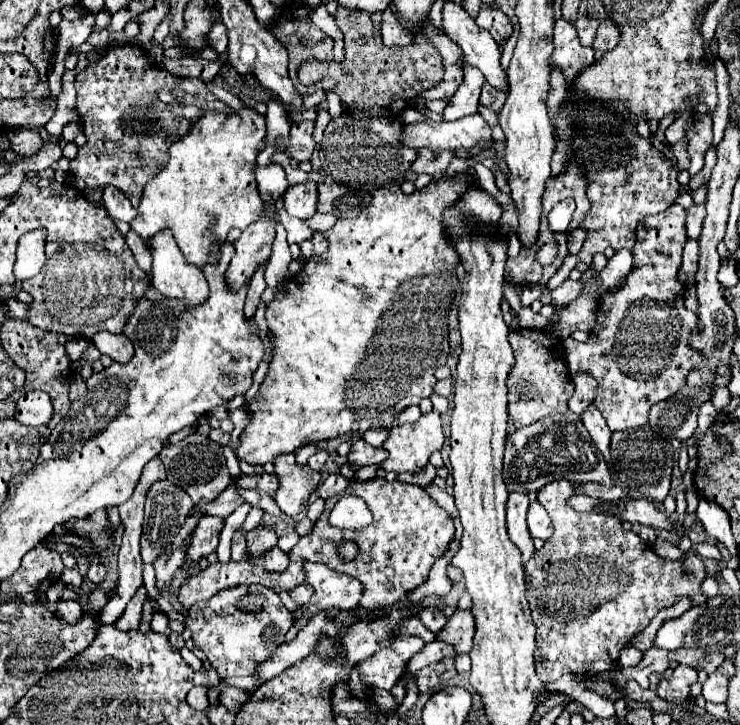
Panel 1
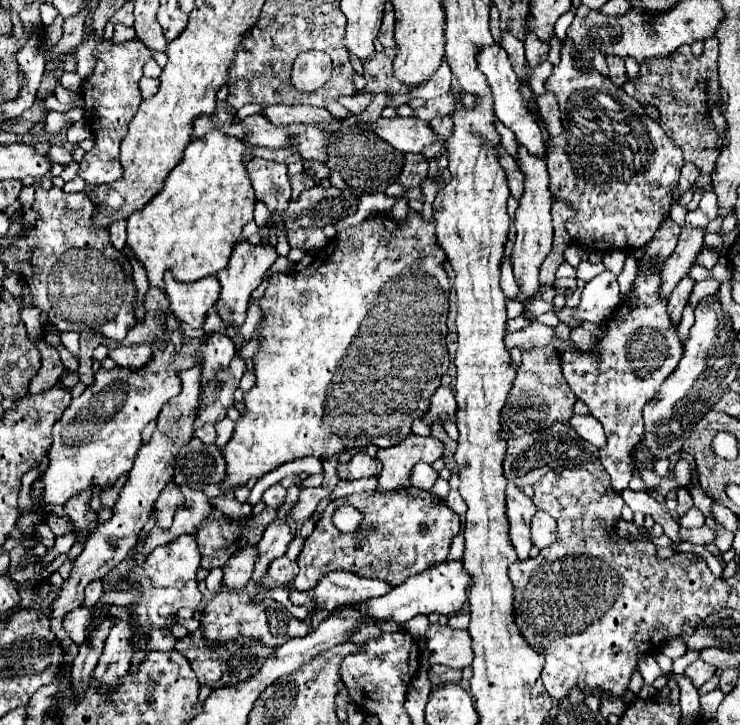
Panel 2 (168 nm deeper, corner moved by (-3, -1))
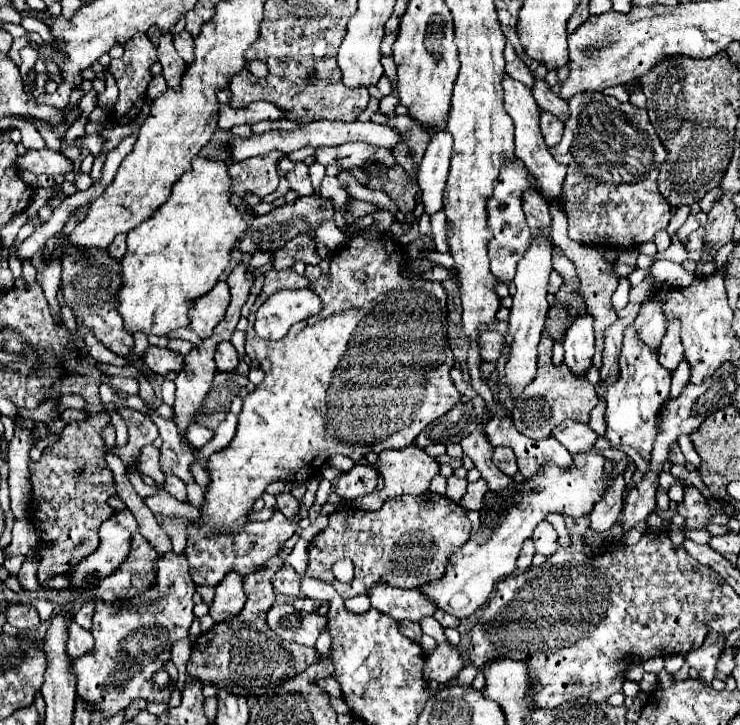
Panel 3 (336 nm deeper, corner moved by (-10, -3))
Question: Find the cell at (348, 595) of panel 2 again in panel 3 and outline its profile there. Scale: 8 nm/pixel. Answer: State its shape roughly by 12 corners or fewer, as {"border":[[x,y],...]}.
{"border":[[384,581],[368,589],[374,609],[396,621],[434,615],[418,589]]}

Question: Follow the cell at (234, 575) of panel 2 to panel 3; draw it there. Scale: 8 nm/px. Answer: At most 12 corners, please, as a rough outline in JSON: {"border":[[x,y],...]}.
{"border":[[236,571],[216,587],[210,615],[216,623],[236,615],[244,603],[244,577]]}

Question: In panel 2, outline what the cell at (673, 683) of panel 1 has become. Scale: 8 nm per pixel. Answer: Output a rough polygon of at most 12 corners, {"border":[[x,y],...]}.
{"border":[[695,661],[685,675],[695,687],[701,687],[715,675],[715,667]]}

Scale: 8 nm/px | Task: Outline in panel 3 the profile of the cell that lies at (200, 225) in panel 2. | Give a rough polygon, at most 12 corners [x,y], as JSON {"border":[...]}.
{"border":[[196,155],[128,233],[124,327],[190,323],[248,229],[226,159]]}

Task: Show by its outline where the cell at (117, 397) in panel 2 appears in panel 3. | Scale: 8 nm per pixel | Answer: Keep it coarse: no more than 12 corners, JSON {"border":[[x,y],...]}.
{"border":[[230,341],[216,347],[216,367],[236,369],[238,353]]}

